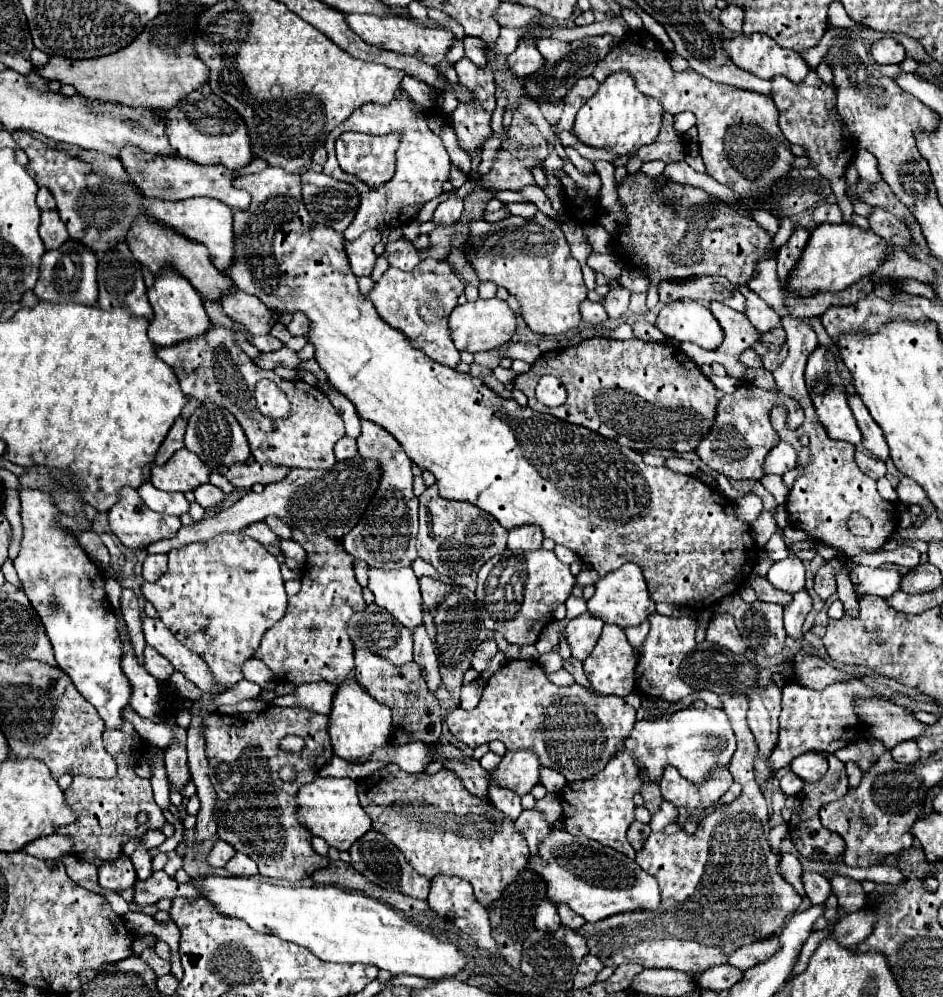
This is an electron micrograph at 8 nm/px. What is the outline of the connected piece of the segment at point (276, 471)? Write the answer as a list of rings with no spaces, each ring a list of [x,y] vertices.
[[[241,463],[231,467],[219,467],[215,473],[223,475],[233,487],[249,489],[255,483],[269,485],[273,481],[281,481],[289,467],[275,467],[275,465],[259,465],[259,463]]]

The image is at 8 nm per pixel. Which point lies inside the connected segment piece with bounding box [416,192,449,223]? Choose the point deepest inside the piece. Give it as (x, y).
(425, 214)

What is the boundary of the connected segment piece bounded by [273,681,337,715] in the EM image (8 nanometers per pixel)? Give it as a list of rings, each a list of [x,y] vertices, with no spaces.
[[[317,681],[317,683],[305,683],[299,685],[297,691],[293,695],[285,695],[285,697],[277,697],[273,703],[275,705],[297,705],[297,707],[307,707],[311,711],[317,713],[331,713],[333,707],[333,695],[337,691],[337,685],[327,683],[327,681]]]

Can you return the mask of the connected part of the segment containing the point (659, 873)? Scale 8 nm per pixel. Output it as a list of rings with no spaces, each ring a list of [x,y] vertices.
[[[721,697],[725,705],[725,713],[731,721],[733,733],[737,737],[737,751],[731,759],[729,771],[733,781],[741,783],[741,795],[725,805],[723,809],[715,809],[709,813],[699,829],[697,837],[689,837],[685,831],[665,835],[651,833],[645,847],[637,851],[637,865],[651,873],[661,889],[661,905],[657,911],[637,909],[629,913],[619,913],[617,917],[607,917],[605,921],[587,923],[579,929],[585,935],[589,953],[597,955],[605,965],[623,965],[623,963],[639,963],[645,969],[677,969],[687,973],[703,973],[713,965],[725,965],[729,955],[749,943],[763,941],[773,937],[785,925],[785,919],[795,913],[801,905],[801,897],[793,891],[789,883],[777,873],[777,865],[781,863],[781,855],[769,847],[769,813],[767,801],[755,783],[753,759],[757,755],[757,745],[753,733],[747,725],[747,699],[745,697]]]

